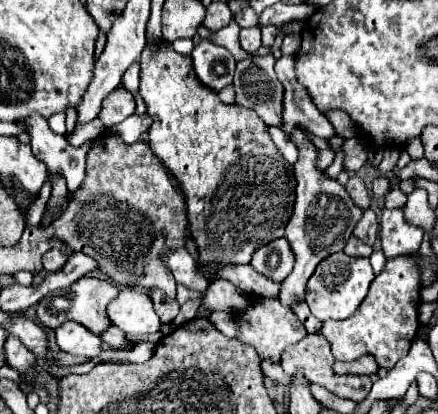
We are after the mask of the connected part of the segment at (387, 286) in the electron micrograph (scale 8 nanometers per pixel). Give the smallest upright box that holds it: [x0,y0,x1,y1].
[323,256,421,370]

